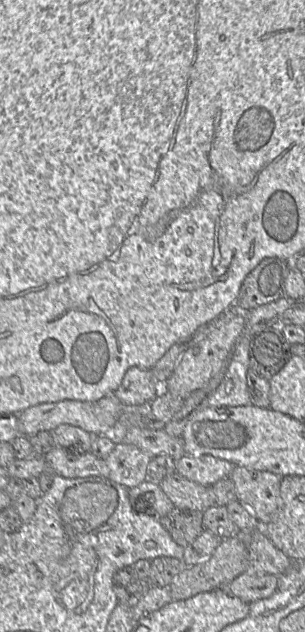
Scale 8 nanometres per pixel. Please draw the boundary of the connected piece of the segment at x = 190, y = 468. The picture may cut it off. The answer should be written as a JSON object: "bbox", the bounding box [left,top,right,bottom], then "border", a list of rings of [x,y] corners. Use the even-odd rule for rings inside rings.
{"bbox":[176,455,234,486],"border":[[[183,455],[176,461],[176,472],[179,475],[203,486],[212,486],[228,477],[234,467],[231,462],[211,455]]]}

